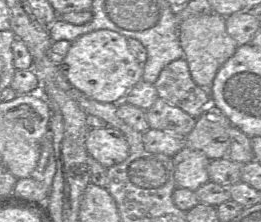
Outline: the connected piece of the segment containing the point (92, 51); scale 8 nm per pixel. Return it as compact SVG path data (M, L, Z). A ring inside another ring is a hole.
M109 29L91 31L78 37L59 63L75 88L100 102L114 103L142 80L143 65L130 49L127 38Z

